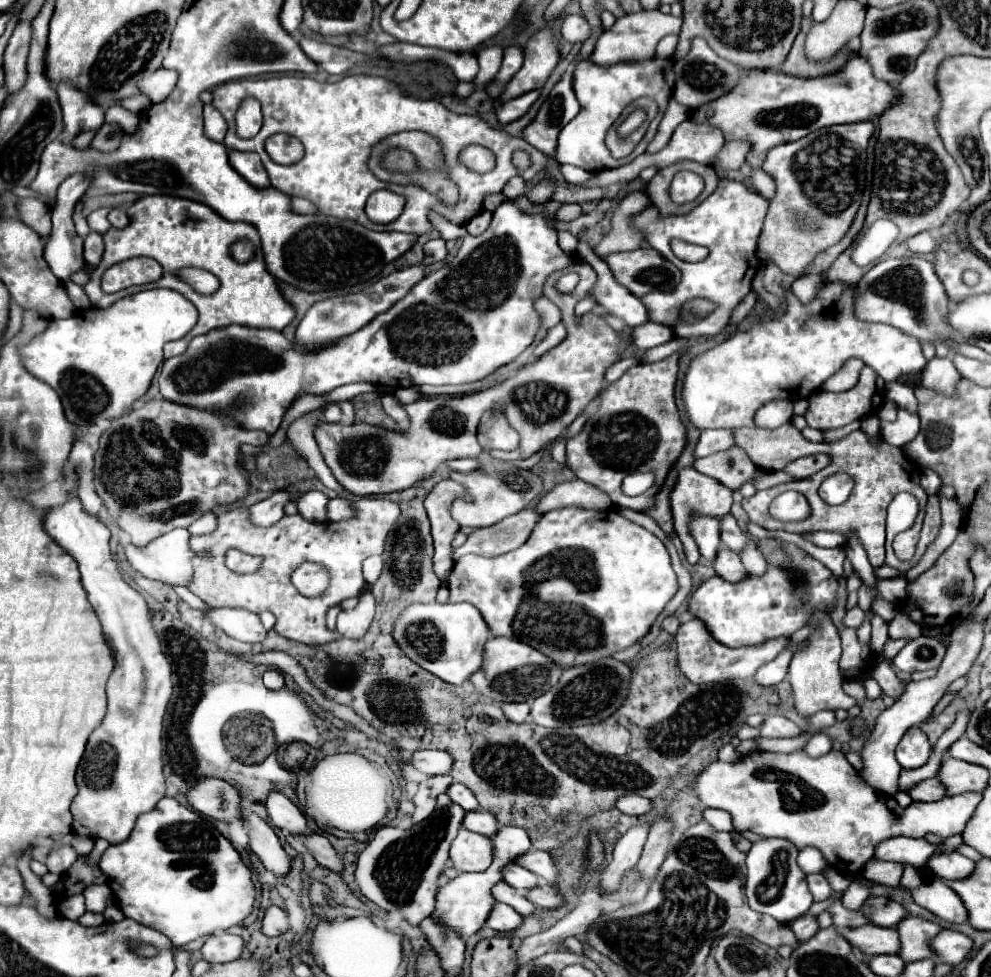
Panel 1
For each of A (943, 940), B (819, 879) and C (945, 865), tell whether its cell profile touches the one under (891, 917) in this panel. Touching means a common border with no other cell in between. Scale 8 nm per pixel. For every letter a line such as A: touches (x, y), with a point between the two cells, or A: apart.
A: apart
B: apart
C: apart

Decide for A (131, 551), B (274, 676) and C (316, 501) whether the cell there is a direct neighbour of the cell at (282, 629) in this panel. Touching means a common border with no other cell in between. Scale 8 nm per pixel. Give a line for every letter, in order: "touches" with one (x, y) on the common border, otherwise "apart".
A: touches (192, 571)
B: apart
C: touches (310, 520)

